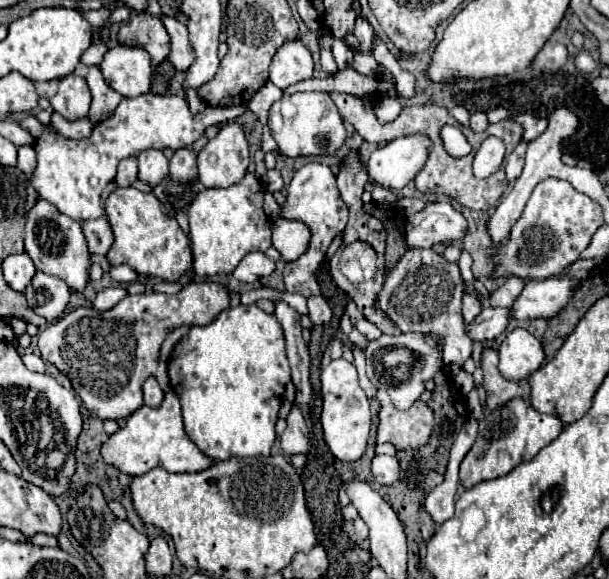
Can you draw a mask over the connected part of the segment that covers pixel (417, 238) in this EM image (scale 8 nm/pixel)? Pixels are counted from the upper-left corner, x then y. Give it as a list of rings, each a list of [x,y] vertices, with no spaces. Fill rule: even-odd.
[[[433,202],[411,218],[407,218],[405,240],[411,248],[433,248],[435,244],[451,244],[467,234],[467,220],[449,202]]]

